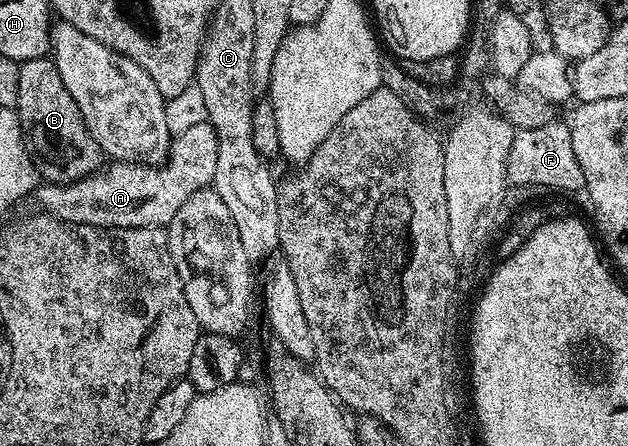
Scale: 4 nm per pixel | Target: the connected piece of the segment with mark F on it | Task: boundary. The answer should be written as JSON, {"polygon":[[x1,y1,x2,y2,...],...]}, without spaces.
{"polygon":[[563,120,548,121,543,127,519,129,513,134,511,149,506,161,506,182,510,185,538,184,549,191,562,189,565,193,580,190,585,184,579,159,571,148,571,131]]}

